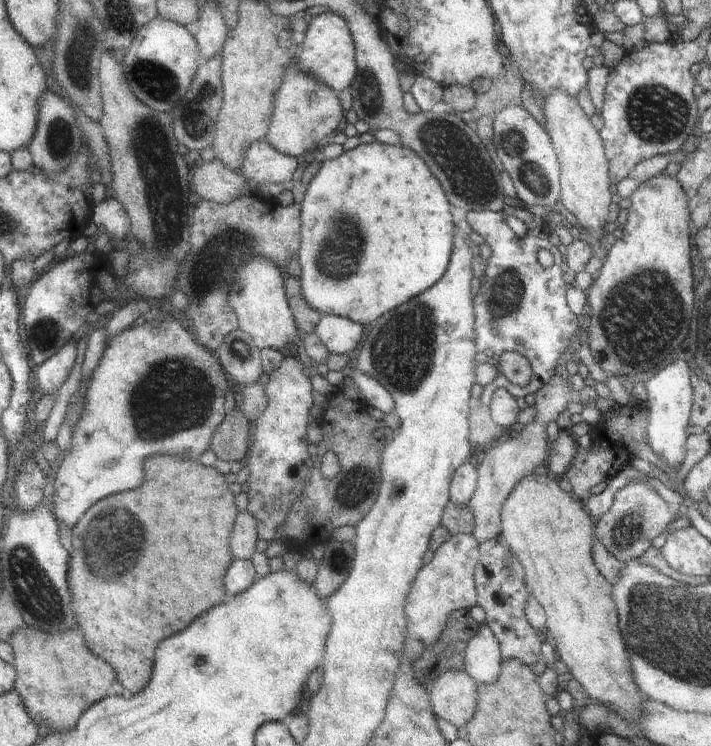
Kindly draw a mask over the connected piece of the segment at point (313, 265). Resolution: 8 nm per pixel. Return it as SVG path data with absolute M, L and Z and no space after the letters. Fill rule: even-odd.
M378 141L359 144L352 150L344 151L338 158L322 159L322 165L310 181L305 198L299 205L299 277L305 301L314 310L324 316L333 314L346 317L370 328L382 314L424 293L442 278L448 260L451 260L454 224L446 194L440 182L432 176L429 165L426 166L424 162L421 155L409 147L385 145ZM312 218L316 220L314 224L318 230L310 230Z

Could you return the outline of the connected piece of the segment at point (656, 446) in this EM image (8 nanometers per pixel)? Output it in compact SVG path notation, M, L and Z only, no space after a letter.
M676 357L674 362L654 372L654 376L645 381L648 399L644 402L648 412L649 446L662 460L668 464L682 463L682 450L686 446L686 427L692 413L693 386L691 385L691 370L684 359Z

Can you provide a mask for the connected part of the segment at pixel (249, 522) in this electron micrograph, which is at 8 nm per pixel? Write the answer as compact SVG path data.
M248 512L238 513L237 526L233 532L232 547L235 559L250 561L259 540L256 519Z

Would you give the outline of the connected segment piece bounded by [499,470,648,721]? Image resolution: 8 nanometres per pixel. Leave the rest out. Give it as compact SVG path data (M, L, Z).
M536 470L529 475L523 476L516 483L511 494L508 495L507 500L504 501L501 510L501 534L499 538L508 550L510 550L516 562L518 562L521 573L524 575L523 580L525 584L529 586L530 594L534 595L534 598L543 606L547 616L546 628L548 637L558 654L558 659L562 660L562 662L568 666L569 672L582 685L582 688L584 688L590 700L604 703L613 711L620 713L623 717L635 721L643 709L643 702L648 698L638 690L637 683L635 683L632 678L631 666L626 654L627 649L618 628L618 610L617 604L613 599L613 588L608 580L604 578L601 571L598 570L598 566L595 565L594 549L592 548L592 542L594 542L594 526L592 526L589 512L580 506L580 500L576 502L570 494L566 494L566 492L558 486L558 482L556 482L554 478L550 478L548 474L542 474L539 470Z

